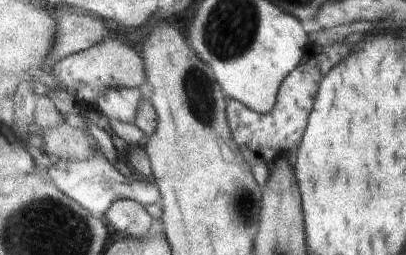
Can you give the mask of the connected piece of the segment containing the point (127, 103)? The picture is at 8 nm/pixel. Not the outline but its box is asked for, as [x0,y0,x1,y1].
[97,86,144,124]

